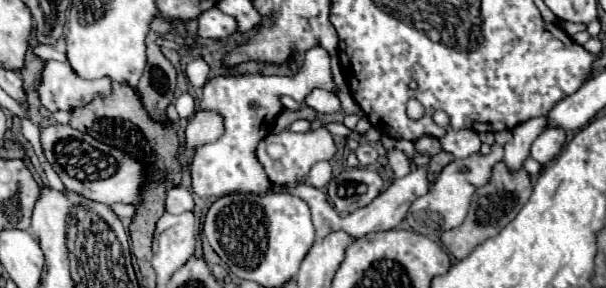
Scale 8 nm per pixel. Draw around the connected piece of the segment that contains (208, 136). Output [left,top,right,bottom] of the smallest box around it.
[185,111,221,149]

